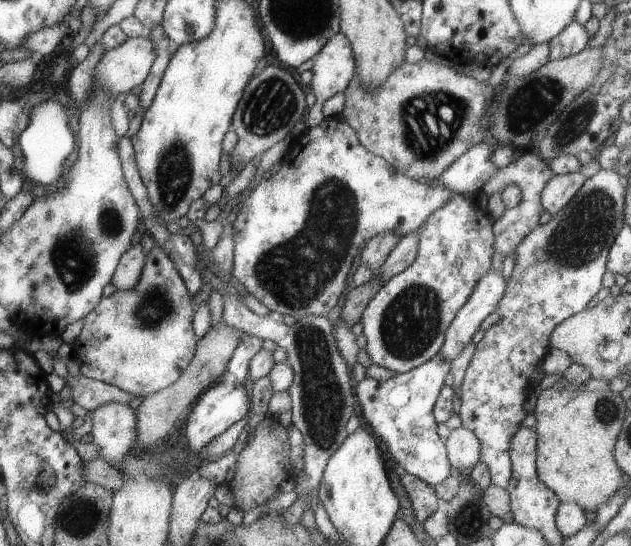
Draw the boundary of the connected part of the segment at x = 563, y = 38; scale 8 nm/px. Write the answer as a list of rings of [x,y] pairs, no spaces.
[[[570,22],[555,38],[552,38],[549,45],[549,61],[569,58],[581,52],[589,40],[589,35],[583,26],[578,22]]]

